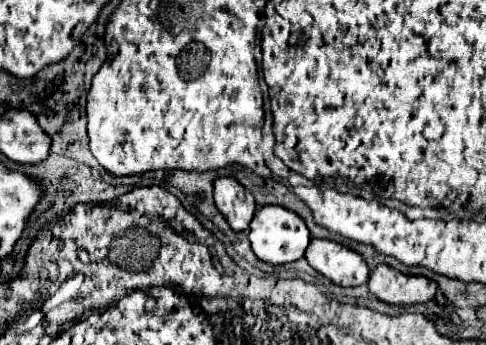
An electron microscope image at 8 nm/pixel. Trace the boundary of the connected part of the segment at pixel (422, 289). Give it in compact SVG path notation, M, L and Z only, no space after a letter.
M379 265L371 271L369 291L391 305L415 305L435 299L439 287L427 277L403 275L389 265Z

